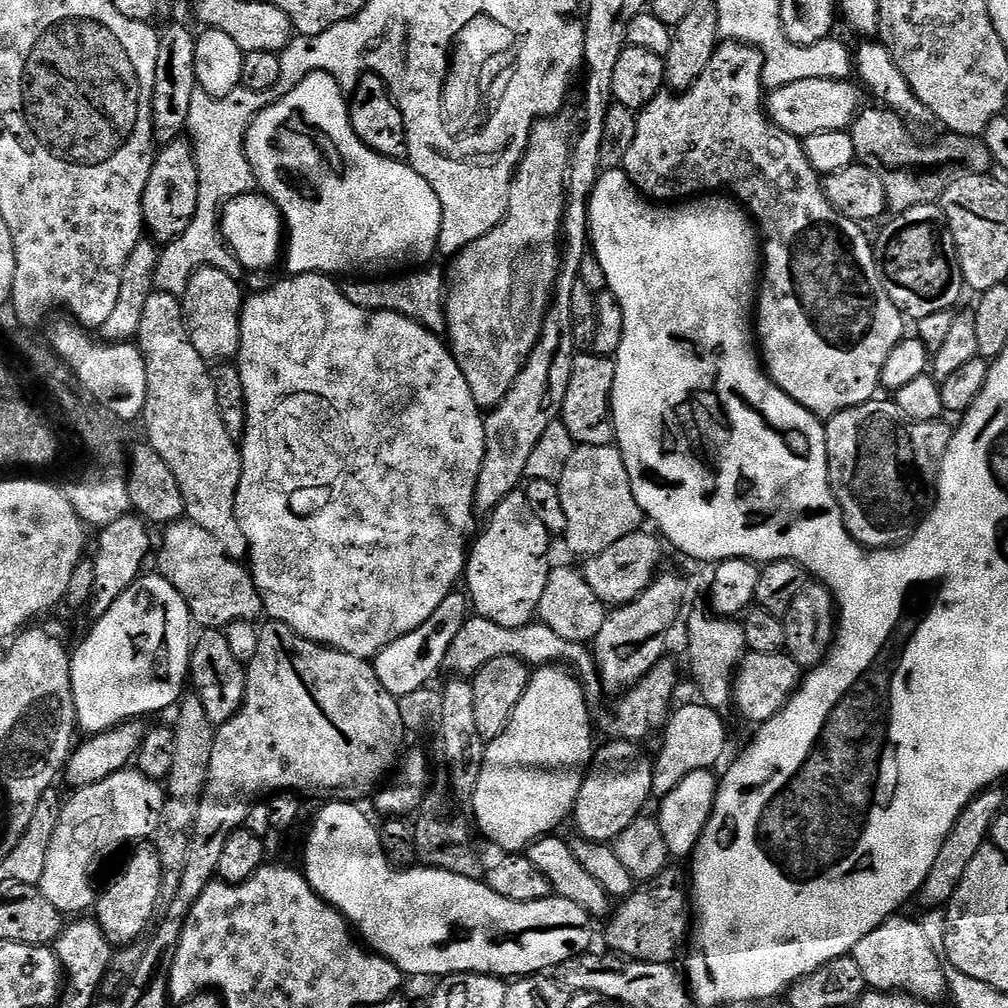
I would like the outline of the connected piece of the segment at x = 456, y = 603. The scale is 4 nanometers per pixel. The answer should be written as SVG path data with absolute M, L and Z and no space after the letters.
M453 590L434 614L416 629L410 630L404 637L398 637L390 642L374 657L374 667L378 674L378 682L388 693L397 698L411 694L419 688L427 688L433 683L436 671L444 668L444 659L450 650L450 642L458 630L468 620L470 601L463 591Z

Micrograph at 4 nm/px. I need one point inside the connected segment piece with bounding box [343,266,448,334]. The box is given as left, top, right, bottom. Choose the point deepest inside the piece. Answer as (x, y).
(419, 295)

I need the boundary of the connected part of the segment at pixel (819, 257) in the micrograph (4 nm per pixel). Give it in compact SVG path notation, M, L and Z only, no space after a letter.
M724 42L719 45L710 58L710 66L702 70L702 78L694 82L694 86L683 89L679 94L661 90L645 108L639 109L636 117L638 130L634 130L634 143L626 150L626 158L622 165L630 182L637 190L653 202L680 202L685 198L696 198L701 194L731 194L747 211L754 221L759 235L762 237L762 283L758 288L758 303L754 308L754 332L758 337L758 351L762 357L763 367L768 376L794 402L798 402L806 410L821 418L831 418L847 408L865 404L881 391L880 375L882 366L886 366L886 358L890 358L890 350L905 339L904 323L906 317L898 306L886 294L884 278L880 275L880 261L877 249L868 241L864 233L865 225L858 220L846 218L828 201L824 193L824 185L819 172L810 166L810 158L806 158L801 137L791 136L768 118L766 111L766 81L764 78L764 56L750 44Z

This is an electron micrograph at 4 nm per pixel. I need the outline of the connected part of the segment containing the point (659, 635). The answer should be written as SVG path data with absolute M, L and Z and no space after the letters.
M665 571L657 575L649 584L646 591L629 604L619 605L615 610L609 611L608 617L602 622L602 630L598 630L594 641L594 655L596 670L600 674L600 686L605 693L619 694L628 688L633 688L662 659L665 659L664 643L668 640L668 631L676 624L680 616L680 607L684 604L684 584L674 573Z

